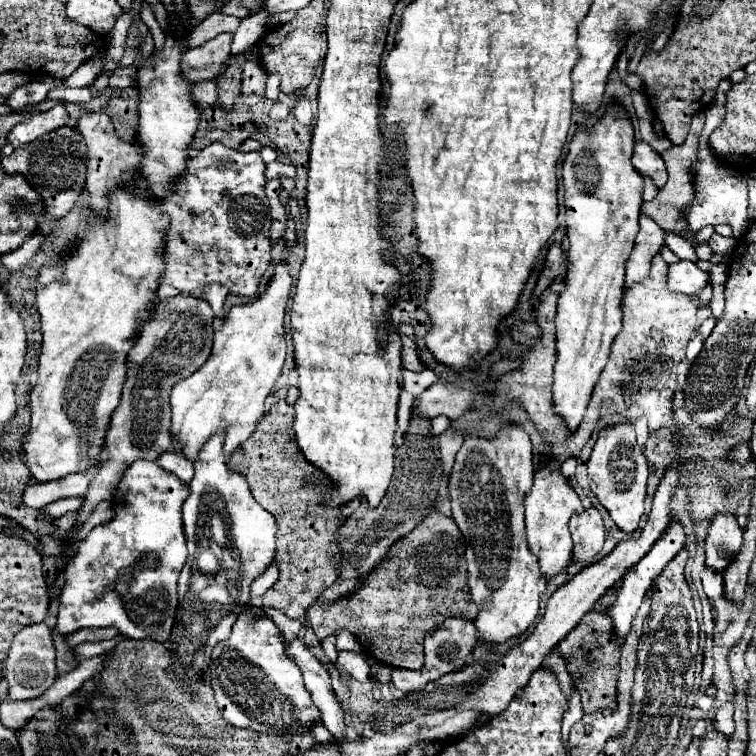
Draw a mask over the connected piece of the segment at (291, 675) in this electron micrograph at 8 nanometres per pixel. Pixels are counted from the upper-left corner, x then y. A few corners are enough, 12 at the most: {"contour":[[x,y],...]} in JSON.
{"contour":[[243,605],[209,671],[235,727],[295,735],[319,711],[277,623]]}

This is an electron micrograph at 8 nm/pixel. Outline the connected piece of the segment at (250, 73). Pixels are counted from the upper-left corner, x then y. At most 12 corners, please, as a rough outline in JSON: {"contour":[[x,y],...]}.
{"contour":[[245,57],[241,95],[265,95],[265,69]]}

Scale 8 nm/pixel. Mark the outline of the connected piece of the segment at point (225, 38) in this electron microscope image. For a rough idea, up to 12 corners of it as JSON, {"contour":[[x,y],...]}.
{"contour":[[221,33],[181,57],[187,81],[215,79],[233,33]]}

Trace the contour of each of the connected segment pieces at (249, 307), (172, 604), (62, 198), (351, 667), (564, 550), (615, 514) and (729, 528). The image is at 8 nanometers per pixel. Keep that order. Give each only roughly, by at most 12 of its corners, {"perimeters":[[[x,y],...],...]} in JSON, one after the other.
{"perimeters":[[[291,275],[229,309],[207,363],[171,391],[171,437],[195,461],[255,431],[285,361]],[[153,461],[65,565],[55,631],[167,641],[189,485]],[[59,127],[1,159],[53,217],[85,189],[87,145]],[[339,651],[339,669],[357,681],[367,681],[363,653]],[[543,459],[523,499],[543,577],[571,561],[571,481]],[[631,423],[607,425],[591,491],[625,533],[643,515],[649,465]],[[731,513],[711,521],[707,567],[723,573],[743,547],[743,529]]]}

